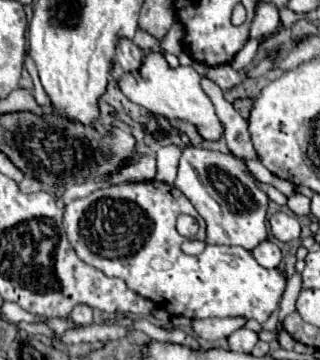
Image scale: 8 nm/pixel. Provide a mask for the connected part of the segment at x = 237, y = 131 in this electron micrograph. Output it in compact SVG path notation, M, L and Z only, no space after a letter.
M194 62L192 66L196 68L196 72L198 72L200 78L202 78L202 90L204 90L204 92L208 94L208 98L212 100L220 124L224 124L224 138L226 138L226 144L228 144L230 152L232 152L234 156L256 158L256 152L254 152L254 148L252 148L250 136L248 136L246 120L234 110L234 106L232 106L230 102L224 100L220 86L214 84L214 82L208 78L210 66L206 66L204 62Z

